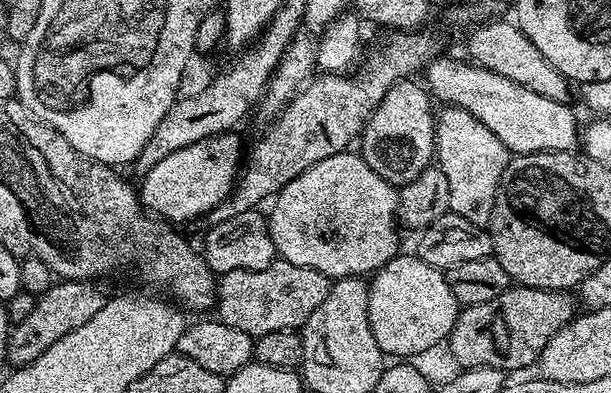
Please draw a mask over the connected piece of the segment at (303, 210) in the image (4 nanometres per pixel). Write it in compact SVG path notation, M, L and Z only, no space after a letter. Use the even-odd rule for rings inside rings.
M345 151L330 155L330 159L322 159L322 163L314 163L314 167L307 169L301 177L290 179L290 183L286 183L286 187L276 194L271 205L272 213L267 214L268 230L279 260L310 267L330 279L371 275L401 252L400 237L396 234L397 186L382 179L378 171L364 162L359 152Z

